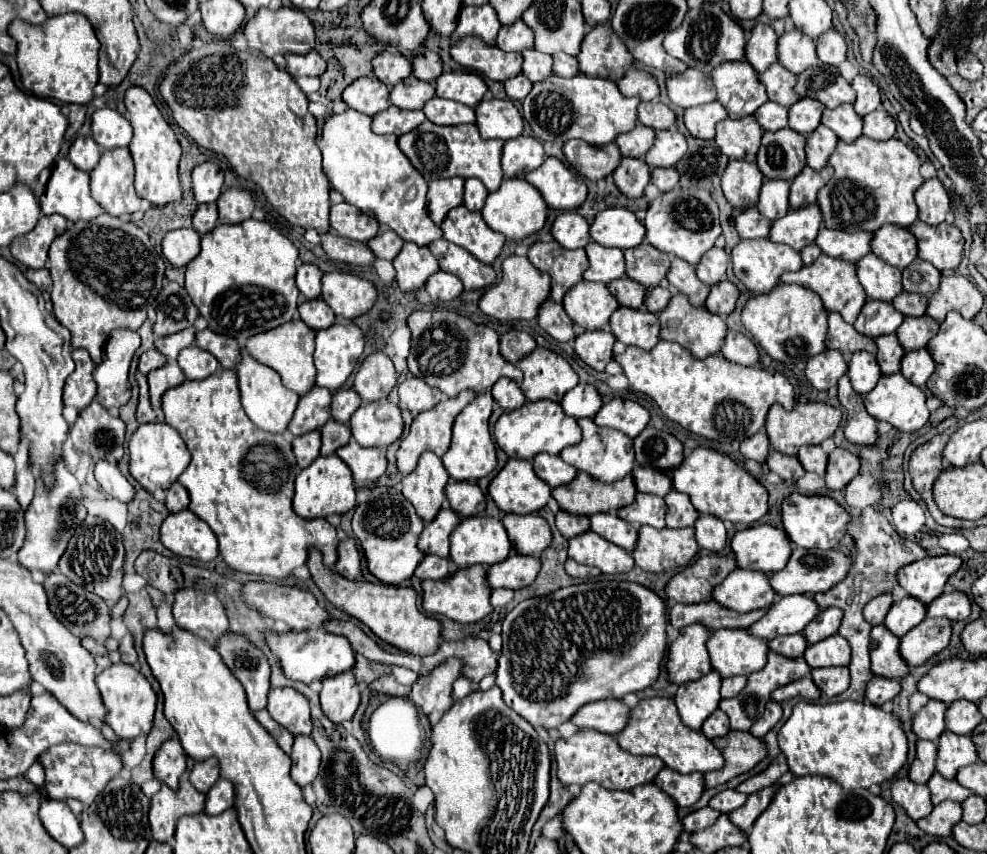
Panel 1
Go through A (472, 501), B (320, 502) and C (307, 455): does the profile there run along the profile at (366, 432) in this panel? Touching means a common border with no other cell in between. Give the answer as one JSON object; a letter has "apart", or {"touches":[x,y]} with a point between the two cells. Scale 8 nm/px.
{"A":"apart","B":"apart","C":"apart"}

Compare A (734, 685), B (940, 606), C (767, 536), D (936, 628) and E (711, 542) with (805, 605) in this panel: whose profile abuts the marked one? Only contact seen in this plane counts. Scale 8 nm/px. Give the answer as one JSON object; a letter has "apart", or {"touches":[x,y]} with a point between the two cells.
{"A":"apart","B":"apart","C":"apart","D":"apart","E":"apart"}

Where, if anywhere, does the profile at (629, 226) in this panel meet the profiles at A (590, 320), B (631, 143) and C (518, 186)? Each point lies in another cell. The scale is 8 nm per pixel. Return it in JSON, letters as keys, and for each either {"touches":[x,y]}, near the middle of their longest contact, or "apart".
{"A":"apart","B":"apart","C":"apart"}

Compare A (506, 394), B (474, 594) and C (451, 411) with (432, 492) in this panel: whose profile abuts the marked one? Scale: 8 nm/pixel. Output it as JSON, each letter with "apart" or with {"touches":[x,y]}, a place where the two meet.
{"A":"apart","B":"apart","C":{"touches":[418,459]}}

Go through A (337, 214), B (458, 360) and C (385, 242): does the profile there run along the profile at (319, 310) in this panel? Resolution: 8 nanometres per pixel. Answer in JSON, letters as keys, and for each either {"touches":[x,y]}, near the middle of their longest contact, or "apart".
{"A":"apart","B":"apart","C":"apart"}

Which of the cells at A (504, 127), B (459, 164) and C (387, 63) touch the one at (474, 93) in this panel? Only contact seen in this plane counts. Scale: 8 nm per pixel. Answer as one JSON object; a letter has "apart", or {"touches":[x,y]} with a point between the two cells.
{"A":{"touches":[480,101]},"B":"apart","C":"apart"}

